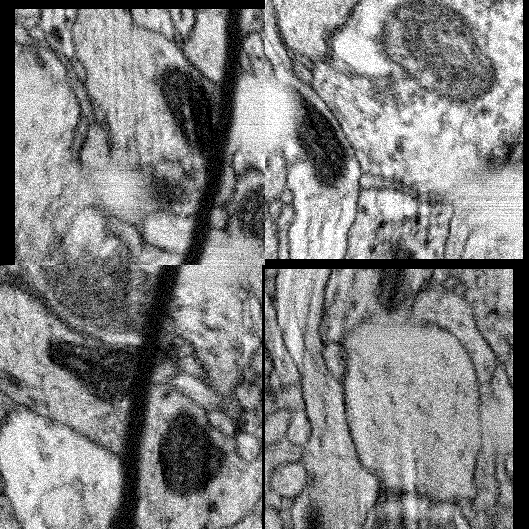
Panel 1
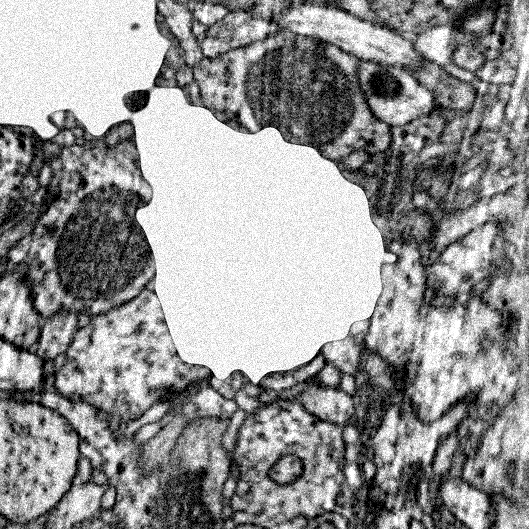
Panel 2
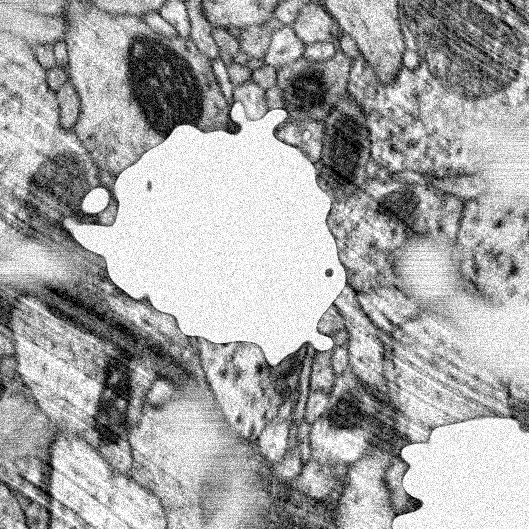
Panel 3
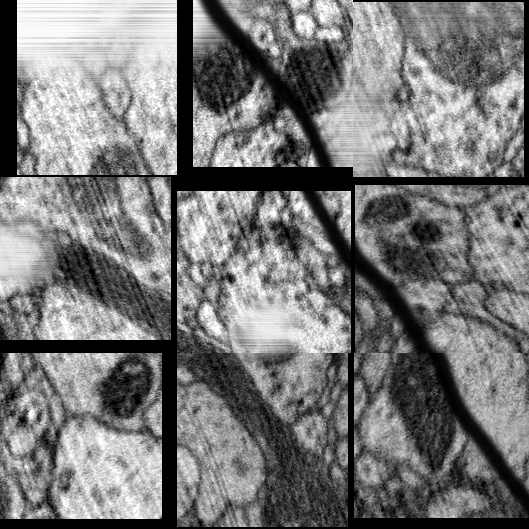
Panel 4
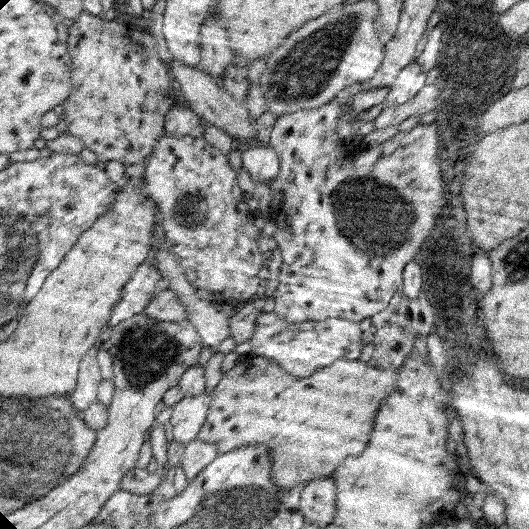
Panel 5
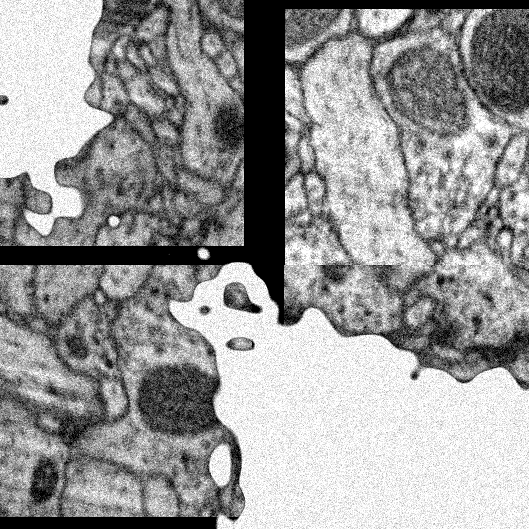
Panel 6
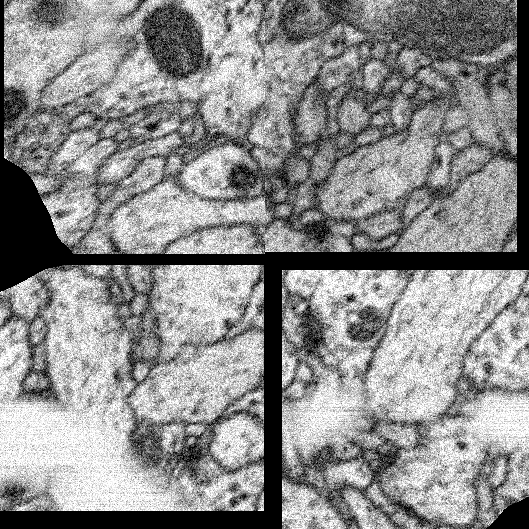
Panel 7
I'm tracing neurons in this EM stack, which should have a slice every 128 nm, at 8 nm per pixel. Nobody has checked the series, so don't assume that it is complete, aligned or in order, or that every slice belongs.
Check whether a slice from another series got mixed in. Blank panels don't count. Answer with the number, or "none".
2

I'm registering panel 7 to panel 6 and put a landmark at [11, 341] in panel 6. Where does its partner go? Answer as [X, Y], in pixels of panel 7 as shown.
[112, 378]

